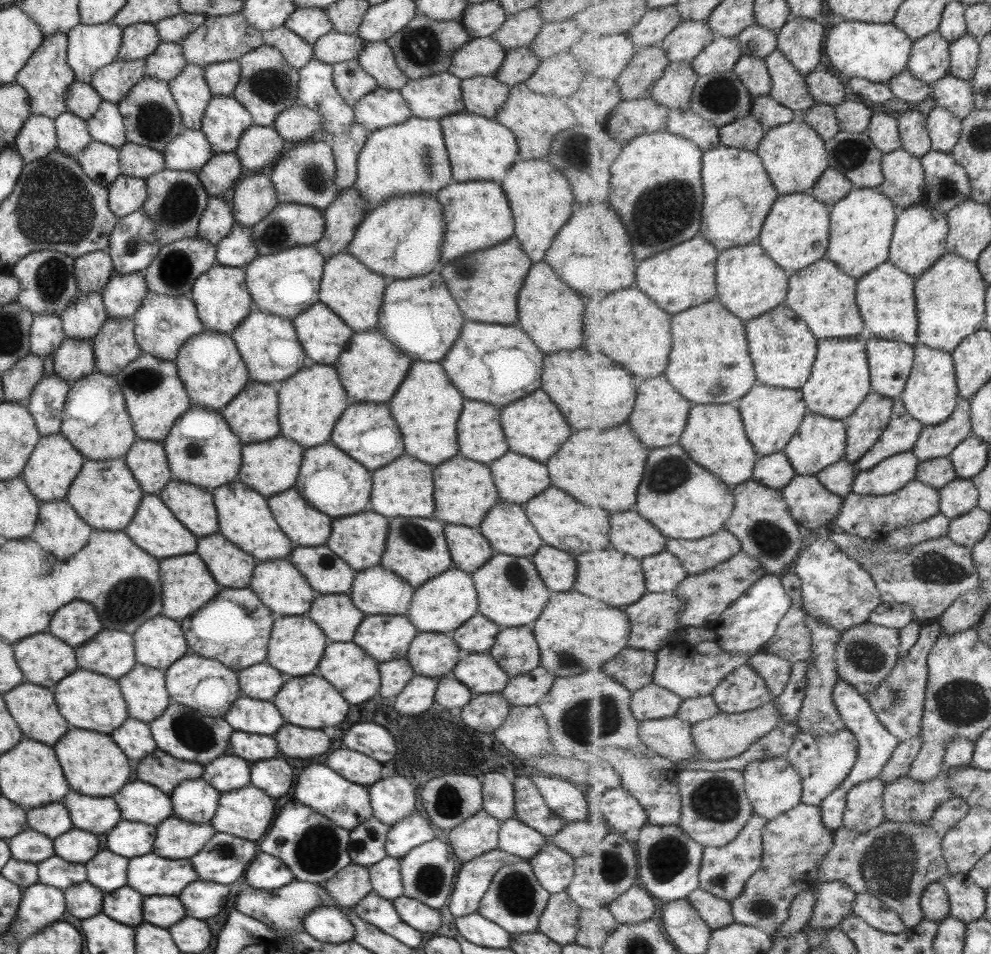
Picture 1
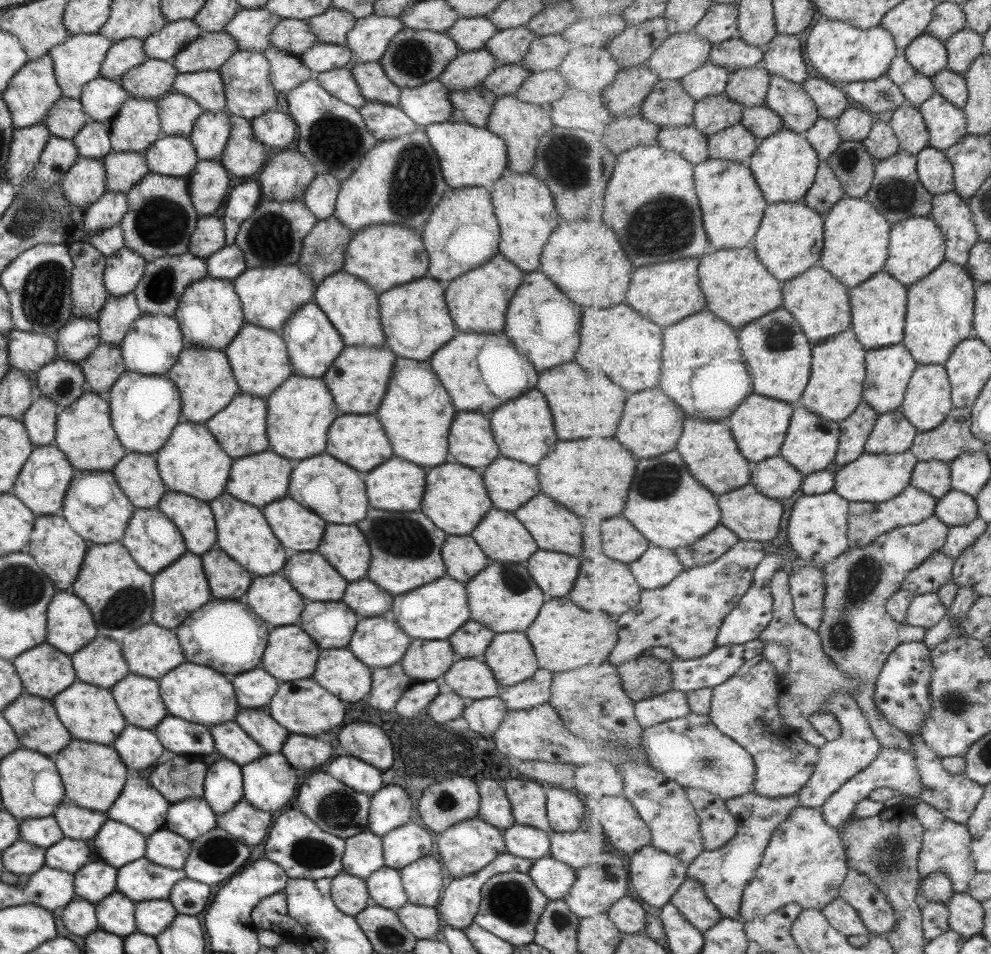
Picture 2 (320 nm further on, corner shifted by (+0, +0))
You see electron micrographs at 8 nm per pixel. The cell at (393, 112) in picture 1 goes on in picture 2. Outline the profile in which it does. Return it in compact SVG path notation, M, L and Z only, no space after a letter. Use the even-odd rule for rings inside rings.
M365 101L358 109L358 114L376 141L393 140L420 129L419 125L403 114L397 105Z

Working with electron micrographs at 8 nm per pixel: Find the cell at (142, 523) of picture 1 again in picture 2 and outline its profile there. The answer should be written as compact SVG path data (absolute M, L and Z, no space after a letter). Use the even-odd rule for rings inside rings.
M157 508L134 509L119 541L131 555L135 564L150 575L157 574L160 569L169 566L174 560L177 560L177 557L186 552L177 527Z

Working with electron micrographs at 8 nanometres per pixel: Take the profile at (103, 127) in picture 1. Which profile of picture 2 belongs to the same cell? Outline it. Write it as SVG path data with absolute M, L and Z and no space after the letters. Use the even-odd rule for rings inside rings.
M87 120L72 142L79 157L102 159L110 151L109 127L107 124Z

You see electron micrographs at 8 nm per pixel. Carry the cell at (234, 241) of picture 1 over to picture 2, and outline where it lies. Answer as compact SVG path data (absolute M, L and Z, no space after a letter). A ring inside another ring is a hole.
M225 245L206 259L206 272L211 278L234 279L245 269L242 250L237 245Z

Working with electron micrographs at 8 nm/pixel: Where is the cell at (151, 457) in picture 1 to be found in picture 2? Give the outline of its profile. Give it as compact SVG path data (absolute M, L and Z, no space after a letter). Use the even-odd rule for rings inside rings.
M126 452L110 471L116 480L117 486L133 505L134 509L156 508L159 500L167 491L167 488L159 478L156 462L153 457L147 454Z

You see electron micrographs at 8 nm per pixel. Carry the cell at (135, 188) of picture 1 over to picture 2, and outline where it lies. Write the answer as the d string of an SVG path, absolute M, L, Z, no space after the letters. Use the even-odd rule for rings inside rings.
M106 190L86 208L83 228L87 234L97 235L107 228L117 226L127 207L126 195Z

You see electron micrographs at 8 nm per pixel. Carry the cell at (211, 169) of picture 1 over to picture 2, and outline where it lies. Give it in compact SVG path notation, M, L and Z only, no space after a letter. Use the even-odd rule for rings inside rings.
M198 160L187 177L190 201L199 217L214 215L227 194L229 175L217 160Z

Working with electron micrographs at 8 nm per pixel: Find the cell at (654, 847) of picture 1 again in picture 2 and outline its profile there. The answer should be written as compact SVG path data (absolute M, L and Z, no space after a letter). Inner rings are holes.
M648 844L639 852L636 852L629 860L628 867L631 873L632 893L640 901L644 901L657 908L662 908L666 904L671 903L673 895L689 879L689 865L684 864L684 861L679 856L663 852L653 844Z

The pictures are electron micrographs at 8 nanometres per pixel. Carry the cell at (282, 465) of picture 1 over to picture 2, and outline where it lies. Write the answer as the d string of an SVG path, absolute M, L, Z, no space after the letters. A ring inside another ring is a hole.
M270 450L232 459L224 490L233 498L261 510L266 504L287 496L288 478L293 464Z

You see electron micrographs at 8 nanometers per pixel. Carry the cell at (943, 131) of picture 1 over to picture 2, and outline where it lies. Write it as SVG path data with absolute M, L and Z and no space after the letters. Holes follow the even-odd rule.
M934 94L918 107L929 128L930 147L944 151L959 144L969 134L964 110L947 101L942 94Z

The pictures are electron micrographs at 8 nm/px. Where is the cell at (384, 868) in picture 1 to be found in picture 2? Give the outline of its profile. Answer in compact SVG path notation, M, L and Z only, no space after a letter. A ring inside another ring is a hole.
M383 865L365 879L365 882L370 903L393 912L406 903L406 894L400 883L398 869Z

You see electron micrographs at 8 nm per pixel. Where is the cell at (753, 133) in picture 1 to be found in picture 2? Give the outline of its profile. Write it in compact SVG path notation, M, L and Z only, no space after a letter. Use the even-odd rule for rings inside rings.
M741 122L710 137L710 158L748 163L759 146L760 139Z

